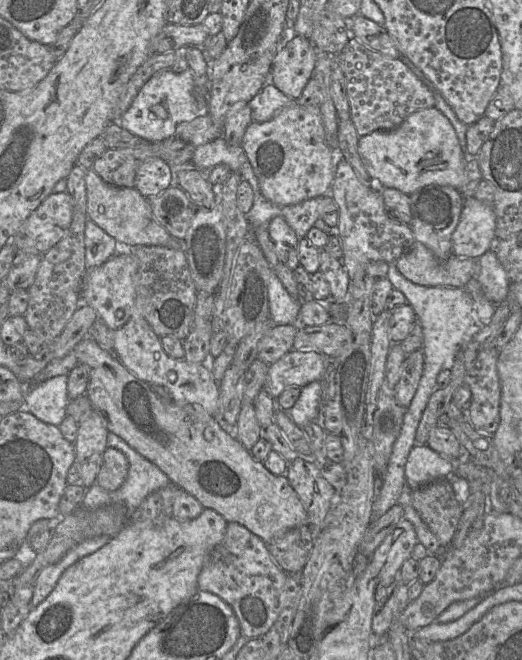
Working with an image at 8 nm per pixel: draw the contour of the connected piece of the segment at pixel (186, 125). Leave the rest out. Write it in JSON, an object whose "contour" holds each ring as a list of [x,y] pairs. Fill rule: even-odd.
{"contour":[[[202,114],[191,121],[178,124],[175,136],[196,148],[221,137],[222,130],[208,114]]]}

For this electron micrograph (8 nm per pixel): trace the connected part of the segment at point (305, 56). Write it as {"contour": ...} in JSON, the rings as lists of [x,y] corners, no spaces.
{"contour":[[[295,35],[274,56],[268,83],[297,100],[313,74],[316,58],[317,49],[310,39]]]}

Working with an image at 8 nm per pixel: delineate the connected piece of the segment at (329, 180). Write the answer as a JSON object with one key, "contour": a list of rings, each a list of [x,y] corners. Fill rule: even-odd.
{"contour":[[[298,103],[266,122],[252,122],[240,145],[258,179],[263,196],[277,205],[293,205],[329,194],[334,180],[334,152],[325,139],[319,106]]]}

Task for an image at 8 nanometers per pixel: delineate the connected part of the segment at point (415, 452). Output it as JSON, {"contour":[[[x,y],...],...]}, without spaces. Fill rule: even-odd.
{"contour":[[[415,445],[405,464],[405,483],[417,489],[436,480],[451,477],[455,462],[433,451],[426,445]]]}

